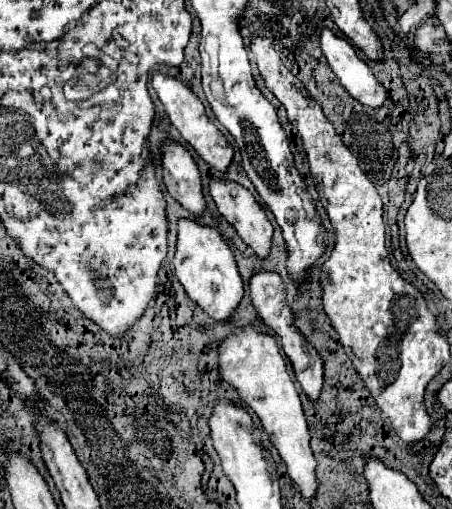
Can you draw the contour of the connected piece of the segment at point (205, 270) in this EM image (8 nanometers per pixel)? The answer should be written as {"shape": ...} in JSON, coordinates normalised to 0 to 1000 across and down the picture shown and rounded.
{"shape":[[[394,430],[385,528],[416,583],[438,595],[456,615],[465,615],[465,623],[478,631],[504,627],[540,580],[535,544],[522,528],[518,497],[509,493],[478,446],[438,442],[425,430]]]}

